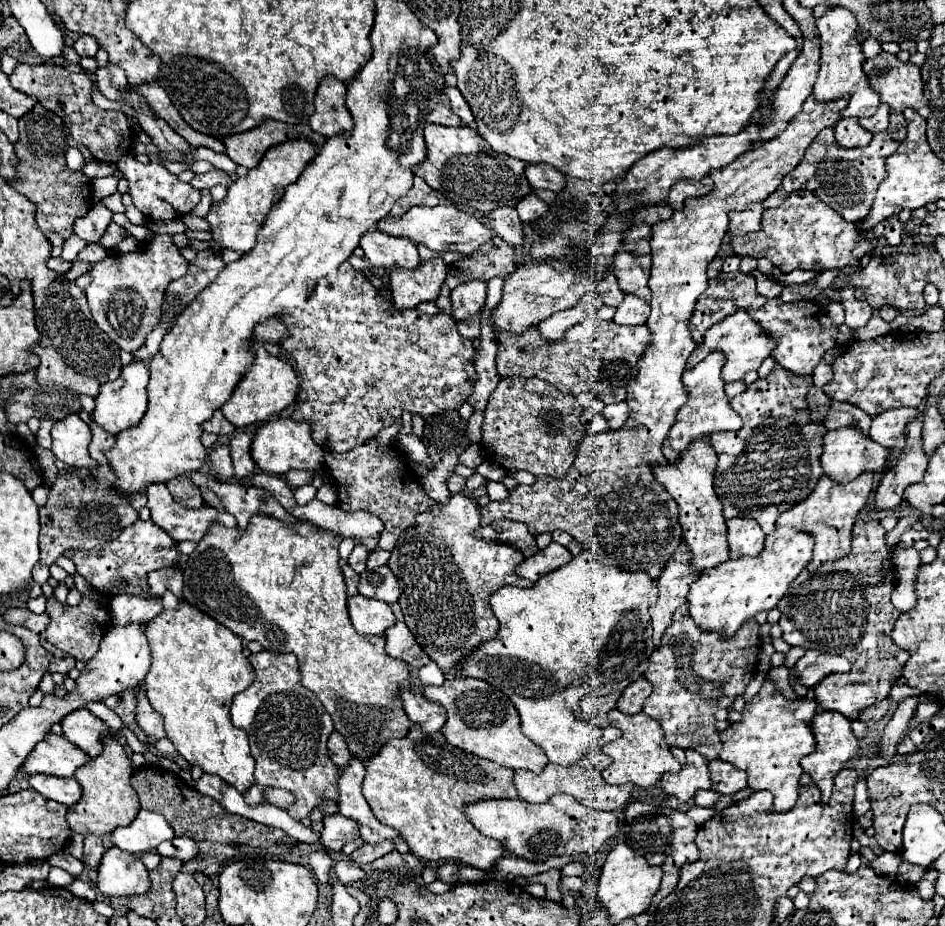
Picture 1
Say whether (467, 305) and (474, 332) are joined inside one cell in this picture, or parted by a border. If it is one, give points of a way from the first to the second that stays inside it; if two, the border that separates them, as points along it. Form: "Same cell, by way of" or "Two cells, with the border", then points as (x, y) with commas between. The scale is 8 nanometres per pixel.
Two cells, with the border (456, 322), (464, 322), (467, 321), (469, 318), (480, 315)

